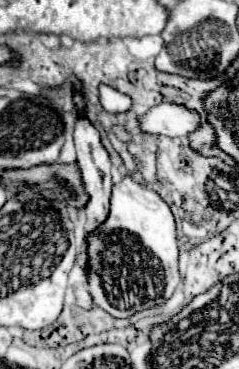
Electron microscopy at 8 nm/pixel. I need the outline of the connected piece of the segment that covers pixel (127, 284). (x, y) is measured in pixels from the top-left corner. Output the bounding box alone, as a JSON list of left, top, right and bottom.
[87,176,179,318]

